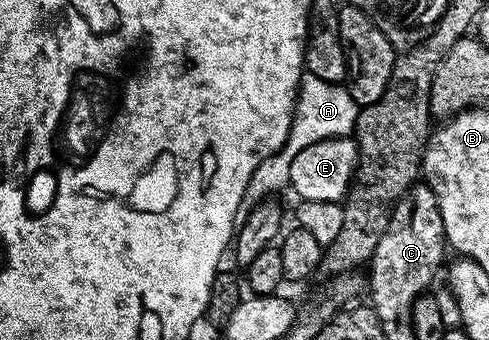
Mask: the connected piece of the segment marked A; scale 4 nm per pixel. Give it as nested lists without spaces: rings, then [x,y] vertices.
[[[308,73],[302,74],[301,86],[297,93],[297,108],[293,111],[291,129],[284,145],[276,151],[270,159],[265,159],[257,167],[256,173],[251,177],[247,189],[241,198],[241,211],[248,213],[253,208],[266,202],[272,191],[283,188],[289,182],[289,166],[291,161],[307,145],[315,145],[324,139],[344,139],[354,134],[357,126],[357,102],[351,97],[348,86],[339,83],[319,81],[319,77]]]

